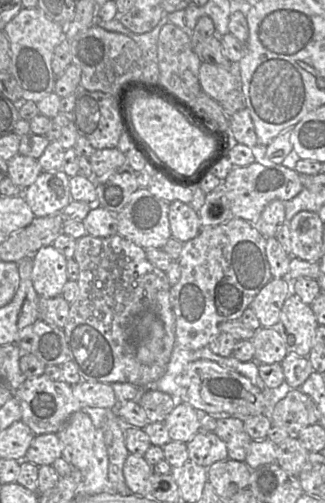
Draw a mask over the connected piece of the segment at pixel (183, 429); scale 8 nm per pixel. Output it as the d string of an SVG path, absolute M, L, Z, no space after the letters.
M178 402L164 420L172 441L188 443L201 431L199 415L190 405Z

